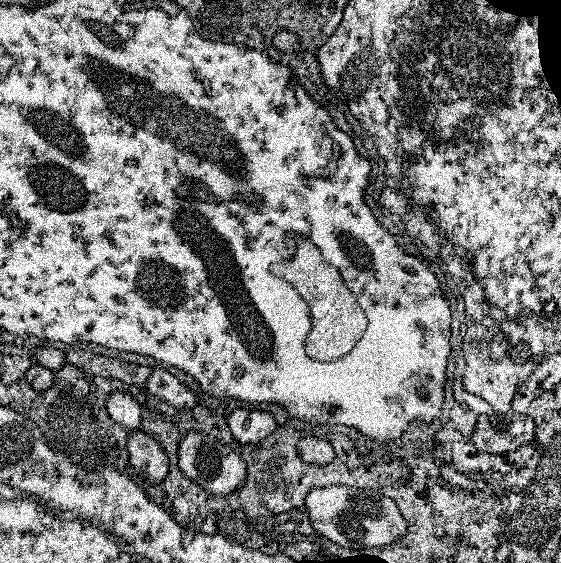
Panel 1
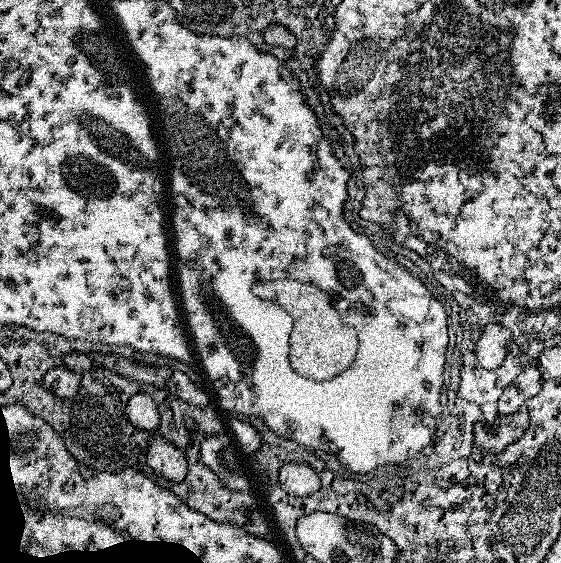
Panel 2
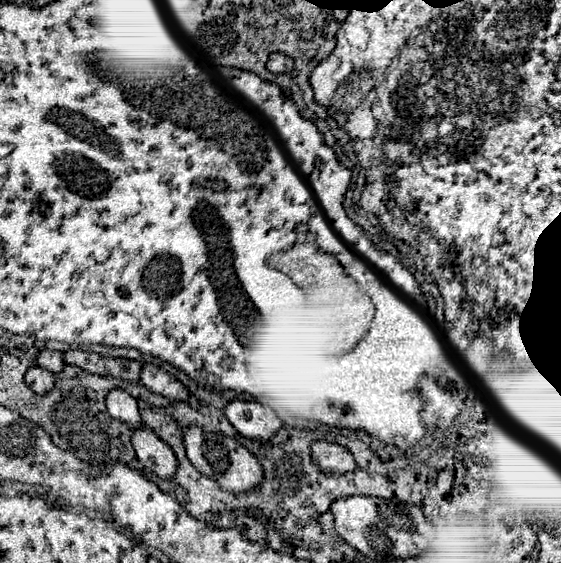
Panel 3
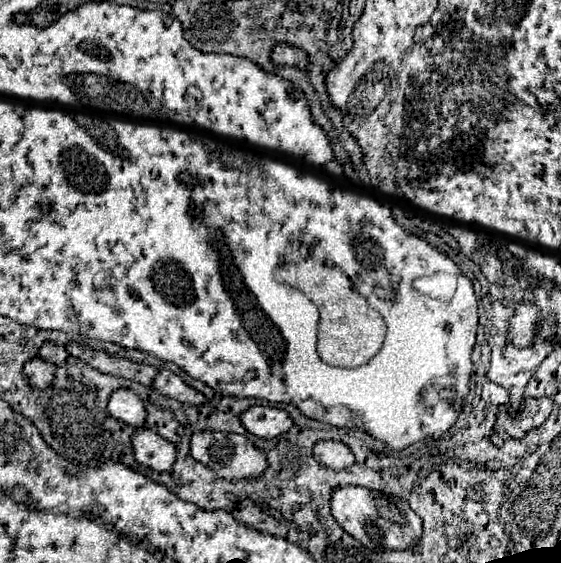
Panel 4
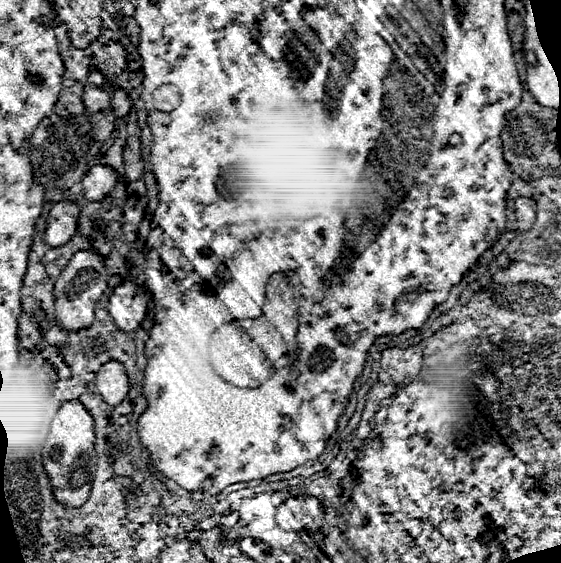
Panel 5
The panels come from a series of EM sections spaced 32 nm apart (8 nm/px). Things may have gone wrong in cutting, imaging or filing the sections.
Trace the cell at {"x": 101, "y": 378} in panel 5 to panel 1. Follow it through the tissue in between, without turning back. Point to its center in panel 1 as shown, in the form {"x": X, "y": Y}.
{"x": 321, "y": 451}

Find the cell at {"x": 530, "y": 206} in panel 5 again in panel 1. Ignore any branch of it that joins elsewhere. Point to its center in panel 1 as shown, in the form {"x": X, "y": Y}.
{"x": 284, "y": 41}

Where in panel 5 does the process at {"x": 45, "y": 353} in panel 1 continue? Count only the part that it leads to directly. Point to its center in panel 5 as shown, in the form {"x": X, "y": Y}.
{"x": 121, "y": 106}

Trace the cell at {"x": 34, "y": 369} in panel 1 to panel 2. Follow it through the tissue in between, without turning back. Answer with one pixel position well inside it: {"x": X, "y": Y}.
{"x": 64, "y": 383}

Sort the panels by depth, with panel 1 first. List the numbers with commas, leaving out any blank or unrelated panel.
1, 3, 4, 2, 5

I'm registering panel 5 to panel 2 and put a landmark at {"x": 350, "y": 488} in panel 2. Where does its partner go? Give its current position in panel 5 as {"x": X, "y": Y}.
{"x": 124, "y": 435}

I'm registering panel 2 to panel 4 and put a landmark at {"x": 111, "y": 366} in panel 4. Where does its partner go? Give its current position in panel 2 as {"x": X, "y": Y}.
{"x": 130, "y": 368}

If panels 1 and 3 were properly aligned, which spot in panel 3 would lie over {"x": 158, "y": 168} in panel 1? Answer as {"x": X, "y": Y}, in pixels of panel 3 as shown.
{"x": 182, "y": 156}

